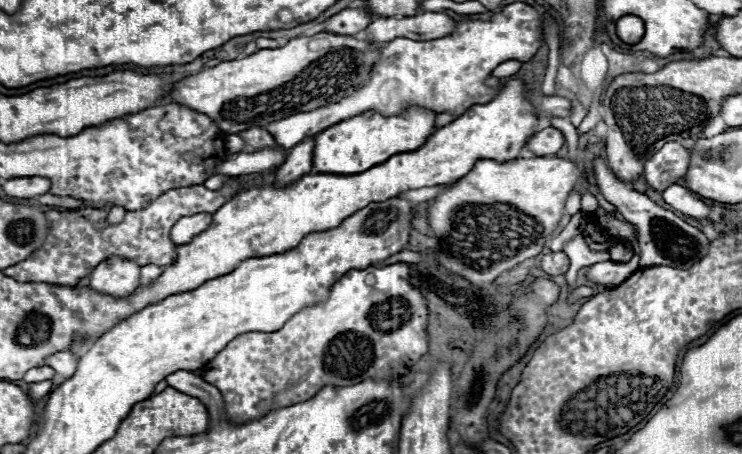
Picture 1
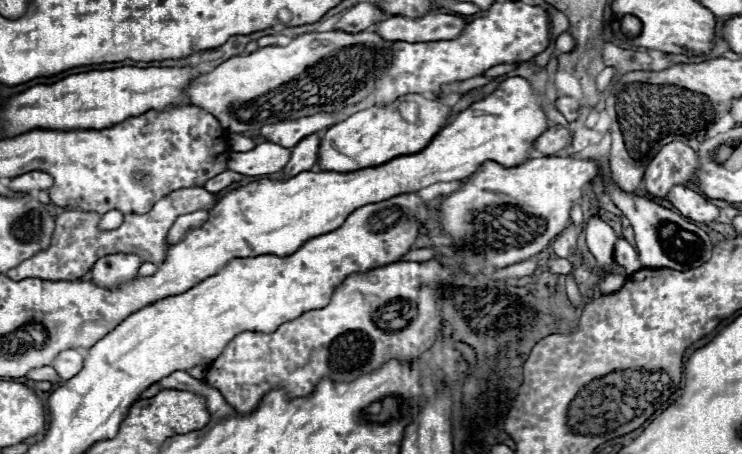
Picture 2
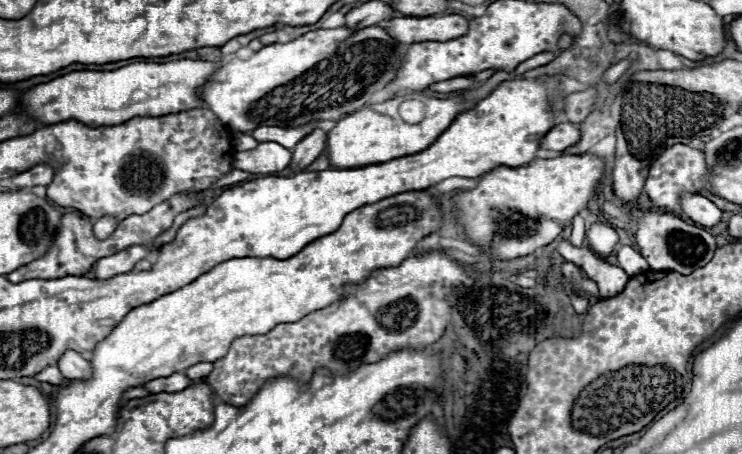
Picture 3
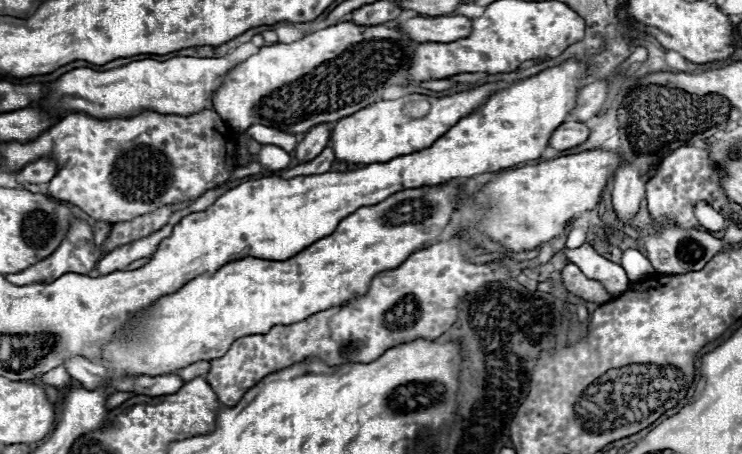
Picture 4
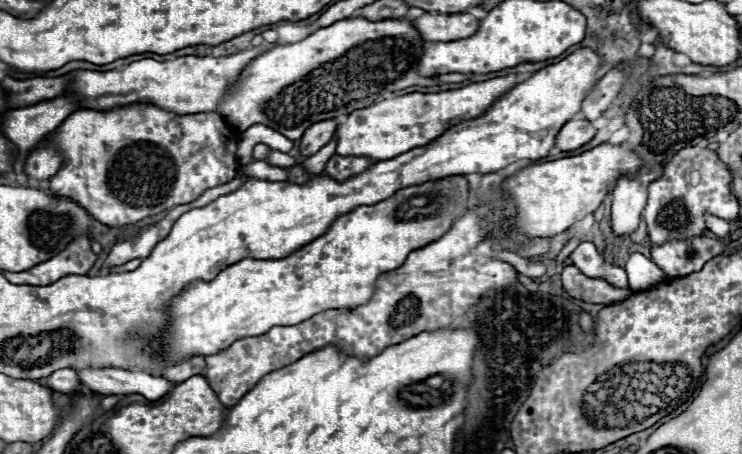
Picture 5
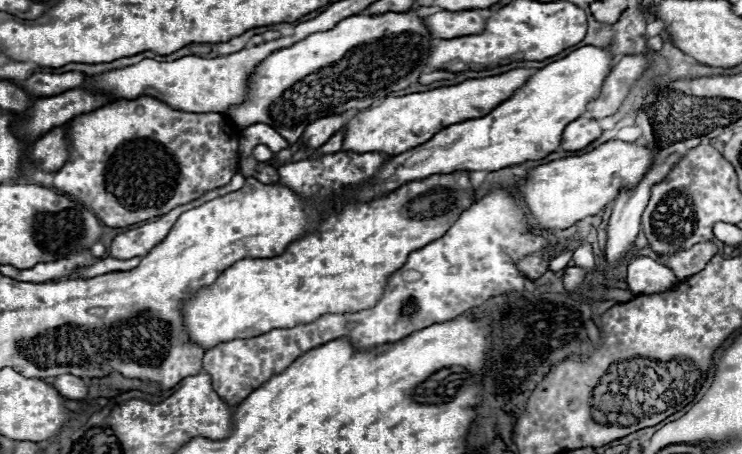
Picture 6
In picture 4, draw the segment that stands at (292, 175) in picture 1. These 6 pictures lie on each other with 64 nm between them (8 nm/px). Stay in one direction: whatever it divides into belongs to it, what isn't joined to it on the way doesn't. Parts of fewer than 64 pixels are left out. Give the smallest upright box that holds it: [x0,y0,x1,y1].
[294,124,330,164]

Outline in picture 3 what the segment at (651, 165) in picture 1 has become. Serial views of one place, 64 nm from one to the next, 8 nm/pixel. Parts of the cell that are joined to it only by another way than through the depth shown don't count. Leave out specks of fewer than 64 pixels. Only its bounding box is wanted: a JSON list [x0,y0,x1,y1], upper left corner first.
[646,144,708,220]

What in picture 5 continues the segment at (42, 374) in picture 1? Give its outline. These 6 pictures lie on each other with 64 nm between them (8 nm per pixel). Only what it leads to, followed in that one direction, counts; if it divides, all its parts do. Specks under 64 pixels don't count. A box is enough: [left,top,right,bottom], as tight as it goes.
[46,368,82,394]

